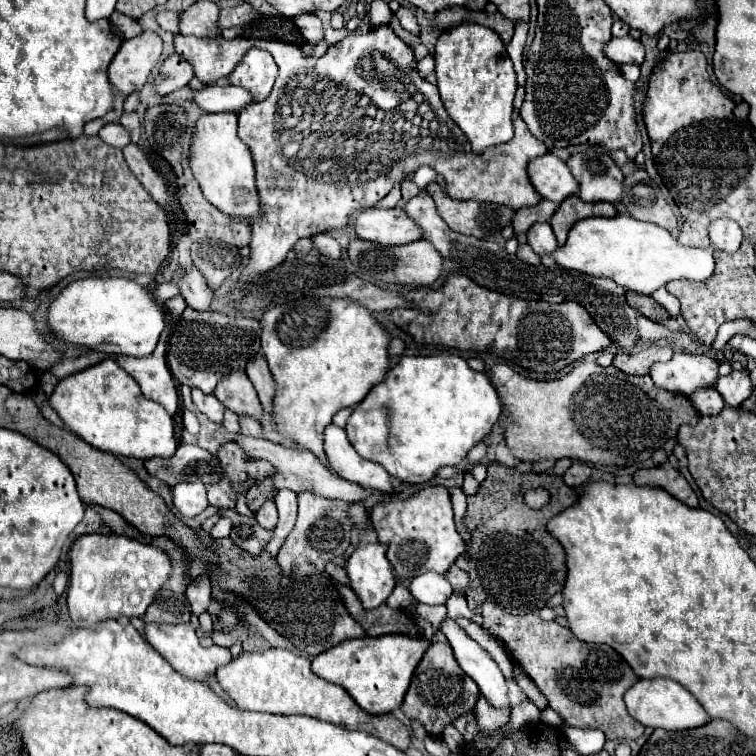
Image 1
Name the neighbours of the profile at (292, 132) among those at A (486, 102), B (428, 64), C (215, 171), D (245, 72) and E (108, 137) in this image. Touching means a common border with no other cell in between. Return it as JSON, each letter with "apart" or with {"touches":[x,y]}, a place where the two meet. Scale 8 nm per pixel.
{"A":{"touches":[467,137]},"B":{"touches":[417,70]},"C":{"touches":[253,166]},"D":{"touches":[273,60]},"E":"apart"}

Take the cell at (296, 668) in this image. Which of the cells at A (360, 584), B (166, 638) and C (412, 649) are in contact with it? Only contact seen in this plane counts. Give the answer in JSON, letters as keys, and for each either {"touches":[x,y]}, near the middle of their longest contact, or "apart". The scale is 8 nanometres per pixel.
{"A":"apart","B":{"touches":[223,665]},"C":{"touches":[345,690]}}

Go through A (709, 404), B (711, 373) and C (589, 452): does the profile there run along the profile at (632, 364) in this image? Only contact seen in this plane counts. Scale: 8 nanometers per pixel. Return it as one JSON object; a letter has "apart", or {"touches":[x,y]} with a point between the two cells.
{"A":"apart","B":{"touches":[661,361]},"C":{"touches":[627,373]}}

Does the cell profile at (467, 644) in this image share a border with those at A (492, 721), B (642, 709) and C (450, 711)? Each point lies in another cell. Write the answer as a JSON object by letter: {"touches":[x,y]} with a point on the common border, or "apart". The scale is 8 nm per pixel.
{"A":{"touches":[492,704]},"B":"apart","C":{"touches":[462,670]}}

